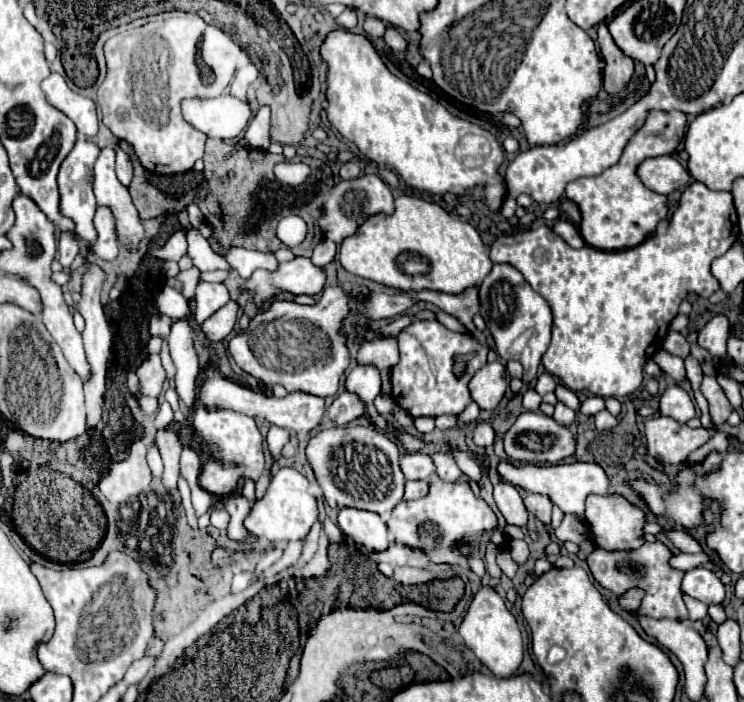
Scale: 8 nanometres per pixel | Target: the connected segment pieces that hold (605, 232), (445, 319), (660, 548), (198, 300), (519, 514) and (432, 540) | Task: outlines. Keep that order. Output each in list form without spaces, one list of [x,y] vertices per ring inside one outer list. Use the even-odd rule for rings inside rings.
[[[649,111],[647,119],[643,123],[641,129],[637,129],[637,133],[631,137],[631,141],[625,145],[623,155],[619,159],[619,163],[615,167],[605,169],[601,175],[597,177],[581,177],[577,181],[571,181],[567,185],[567,197],[577,203],[579,211],[581,211],[581,223],[579,223],[579,233],[585,239],[587,245],[595,247],[595,249],[603,249],[603,251],[617,251],[617,249],[629,249],[629,247],[637,247],[639,243],[643,243],[657,227],[657,223],[661,219],[667,217],[667,197],[659,195],[651,189],[647,189],[637,175],[637,167],[649,159],[649,157],[661,157],[661,155],[671,155],[677,151],[679,143],[685,137],[685,127],[687,127],[687,119],[685,113],[681,111]]]
[[[439,311],[436,313],[436,319],[451,331],[455,332],[468,331],[468,329],[464,325],[462,325],[457,319],[443,311]]]
[[[661,541],[655,543],[643,543],[639,549],[631,549],[631,551],[615,551],[615,553],[607,553],[605,549],[595,549],[589,557],[589,569],[595,577],[595,581],[613,591],[617,597],[621,597],[623,593],[627,593],[629,589],[643,589],[645,597],[641,599],[639,609],[635,611],[635,615],[643,615],[643,617],[651,617],[651,619],[689,619],[689,611],[683,603],[683,595],[681,595],[681,579],[685,575],[685,571],[673,569],[669,565],[669,559],[673,557],[671,549],[667,545],[663,545]]]
[[[199,283],[195,291],[195,321],[201,325],[217,309],[227,305],[229,291],[223,283]]]
[[[495,481],[493,499],[509,525],[523,527],[527,523],[527,509],[523,505],[523,497],[517,491],[517,487],[513,487],[507,481]]]
[[[433,473],[429,479],[429,495],[417,501],[399,501],[387,525],[395,543],[423,549],[423,553],[429,557],[431,563],[455,565],[461,557],[471,557],[479,549],[479,541],[487,531],[491,533],[489,535],[491,543],[495,543],[497,547],[509,545],[509,537],[503,535],[497,515],[481,497],[477,497],[471,491],[469,481],[461,479],[449,483],[439,479],[437,473]],[[429,525],[433,527],[433,531],[427,529]],[[459,541],[461,541],[461,549],[455,549]]]

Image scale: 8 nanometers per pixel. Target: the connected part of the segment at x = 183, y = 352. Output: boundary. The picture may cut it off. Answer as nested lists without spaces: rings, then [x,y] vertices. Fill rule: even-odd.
[[[189,317],[185,321],[173,323],[171,333],[167,335],[171,357],[177,367],[177,373],[175,373],[177,395],[187,407],[193,407],[195,403],[197,377],[201,373],[201,367],[197,363],[197,353],[193,347],[193,335],[195,335],[195,329],[193,325],[189,325]]]

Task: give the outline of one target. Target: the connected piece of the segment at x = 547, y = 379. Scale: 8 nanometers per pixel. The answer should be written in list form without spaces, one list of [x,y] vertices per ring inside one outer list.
[[[541,373],[539,377],[537,377],[537,393],[539,395],[545,395],[545,393],[549,393],[549,391],[555,391],[555,387],[557,387],[557,381],[555,381],[555,377],[553,375],[549,375],[549,373]]]

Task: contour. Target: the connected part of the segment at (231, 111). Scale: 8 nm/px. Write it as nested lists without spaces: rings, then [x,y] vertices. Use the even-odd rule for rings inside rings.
[[[221,95],[215,99],[183,99],[181,111],[189,125],[207,137],[217,137],[223,141],[237,139],[251,119],[249,103],[231,95]]]

